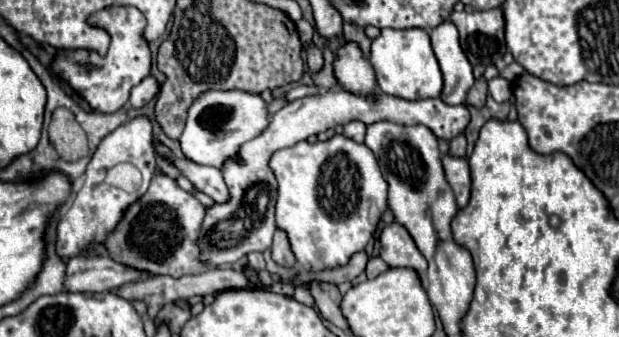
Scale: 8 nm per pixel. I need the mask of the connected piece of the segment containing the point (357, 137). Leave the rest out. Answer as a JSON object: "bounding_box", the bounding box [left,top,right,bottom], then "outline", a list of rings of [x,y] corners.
{"bounding_box":[344,120,366,142],"outline":[[[352,120],[352,122],[344,124],[344,136],[346,138],[352,138],[354,142],[362,142],[364,140],[364,134],[366,134],[366,124],[364,122]]]}

